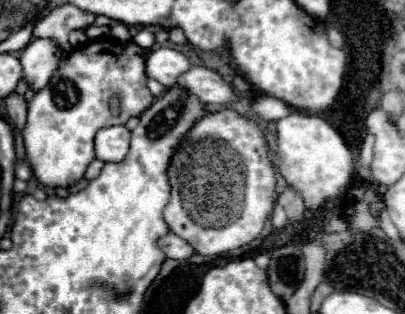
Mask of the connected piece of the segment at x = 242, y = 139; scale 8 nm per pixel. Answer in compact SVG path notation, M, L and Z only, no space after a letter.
M230 108L214 112L194 124L194 128L178 146L168 168L168 176L172 184L172 200L164 210L164 220L176 236L184 238L198 254L204 256L218 256L222 252L250 244L260 236L274 208L276 170L268 156L266 136L256 120L244 118Z

